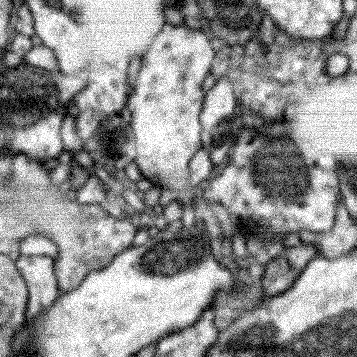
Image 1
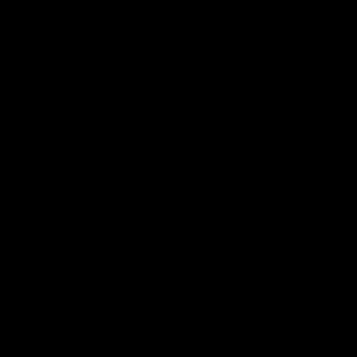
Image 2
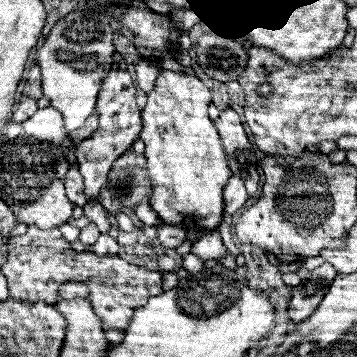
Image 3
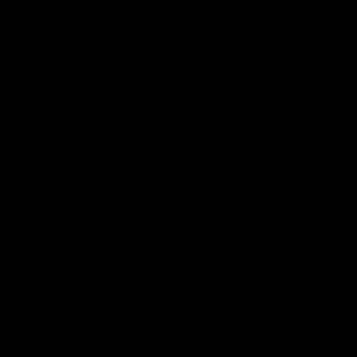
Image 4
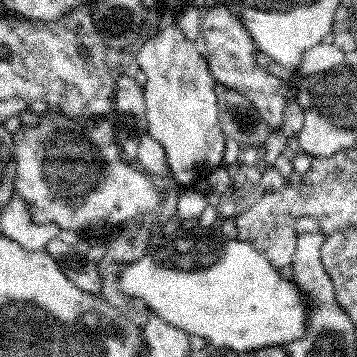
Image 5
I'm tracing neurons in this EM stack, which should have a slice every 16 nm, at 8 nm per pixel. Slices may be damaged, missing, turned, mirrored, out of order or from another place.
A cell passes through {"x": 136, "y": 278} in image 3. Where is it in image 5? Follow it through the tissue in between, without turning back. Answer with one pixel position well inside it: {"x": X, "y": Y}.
{"x": 333, "y": 193}

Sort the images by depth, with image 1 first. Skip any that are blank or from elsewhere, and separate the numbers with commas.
1, 5, 3

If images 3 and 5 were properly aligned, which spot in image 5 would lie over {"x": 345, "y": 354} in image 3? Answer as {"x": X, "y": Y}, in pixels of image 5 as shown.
{"x": 50, "y": 332}

